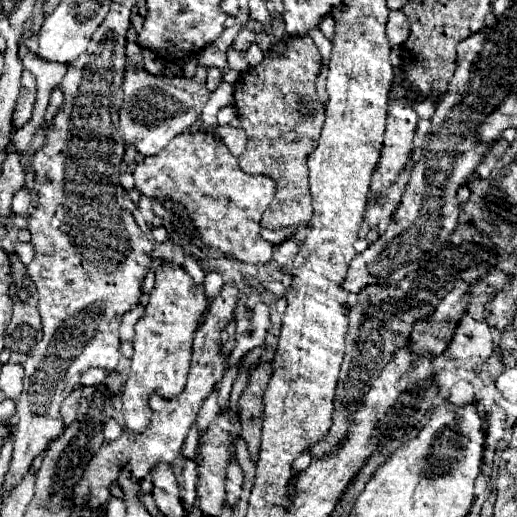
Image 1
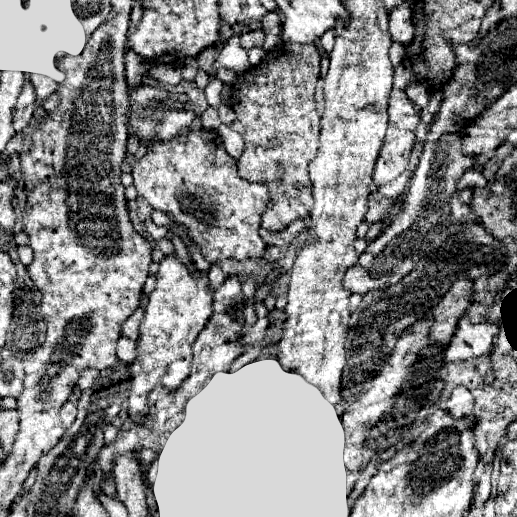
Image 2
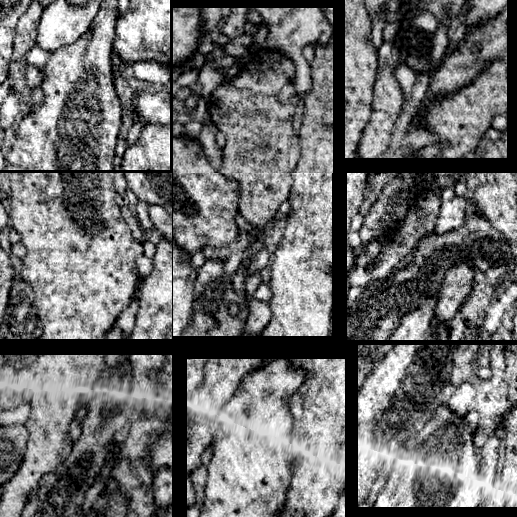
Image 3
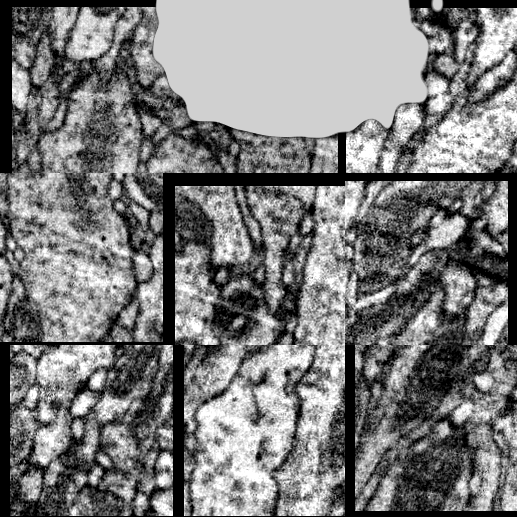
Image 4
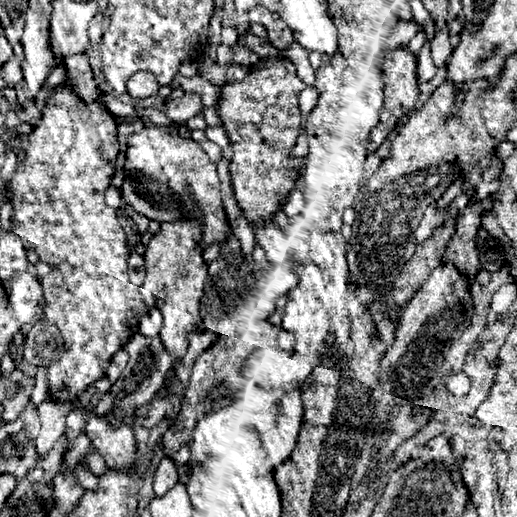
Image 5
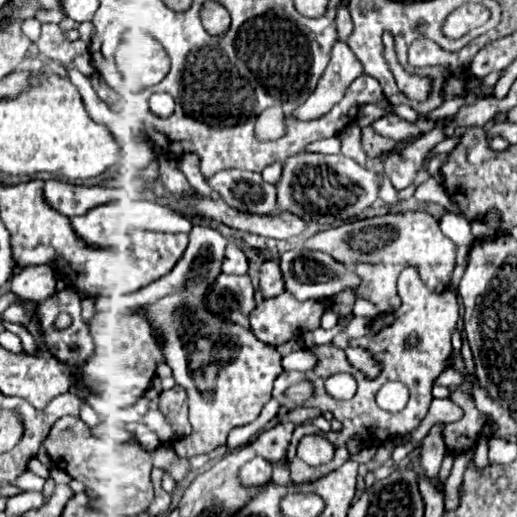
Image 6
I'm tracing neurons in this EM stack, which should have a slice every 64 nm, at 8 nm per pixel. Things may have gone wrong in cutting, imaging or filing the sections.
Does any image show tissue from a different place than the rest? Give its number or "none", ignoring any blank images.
6

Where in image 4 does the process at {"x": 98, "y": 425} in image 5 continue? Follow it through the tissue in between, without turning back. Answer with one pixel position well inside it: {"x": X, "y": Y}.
{"x": 119, "y": 440}

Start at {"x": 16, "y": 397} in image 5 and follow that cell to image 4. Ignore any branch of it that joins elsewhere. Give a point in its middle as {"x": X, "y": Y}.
{"x": 17, "y": 376}

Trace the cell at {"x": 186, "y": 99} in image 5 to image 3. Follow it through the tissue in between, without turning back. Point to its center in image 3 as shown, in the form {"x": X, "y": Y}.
{"x": 157, "y": 108}

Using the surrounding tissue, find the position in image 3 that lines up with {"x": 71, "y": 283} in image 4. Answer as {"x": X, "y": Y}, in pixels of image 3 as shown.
{"x": 73, "y": 279}

